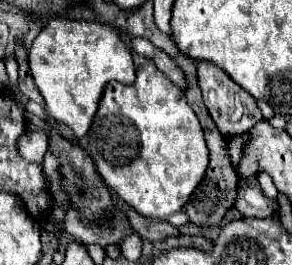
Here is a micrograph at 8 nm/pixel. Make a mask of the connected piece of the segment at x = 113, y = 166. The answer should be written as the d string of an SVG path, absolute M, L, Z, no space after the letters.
M149 62L137 70L137 78L131 86L119 82L107 84L107 92L99 102L99 112L95 114L87 142L95 168L107 188L111 188L137 214L155 220L169 220L175 212L183 210L209 166L209 150L203 128L193 108L187 104L183 90L167 80L167 76Z

